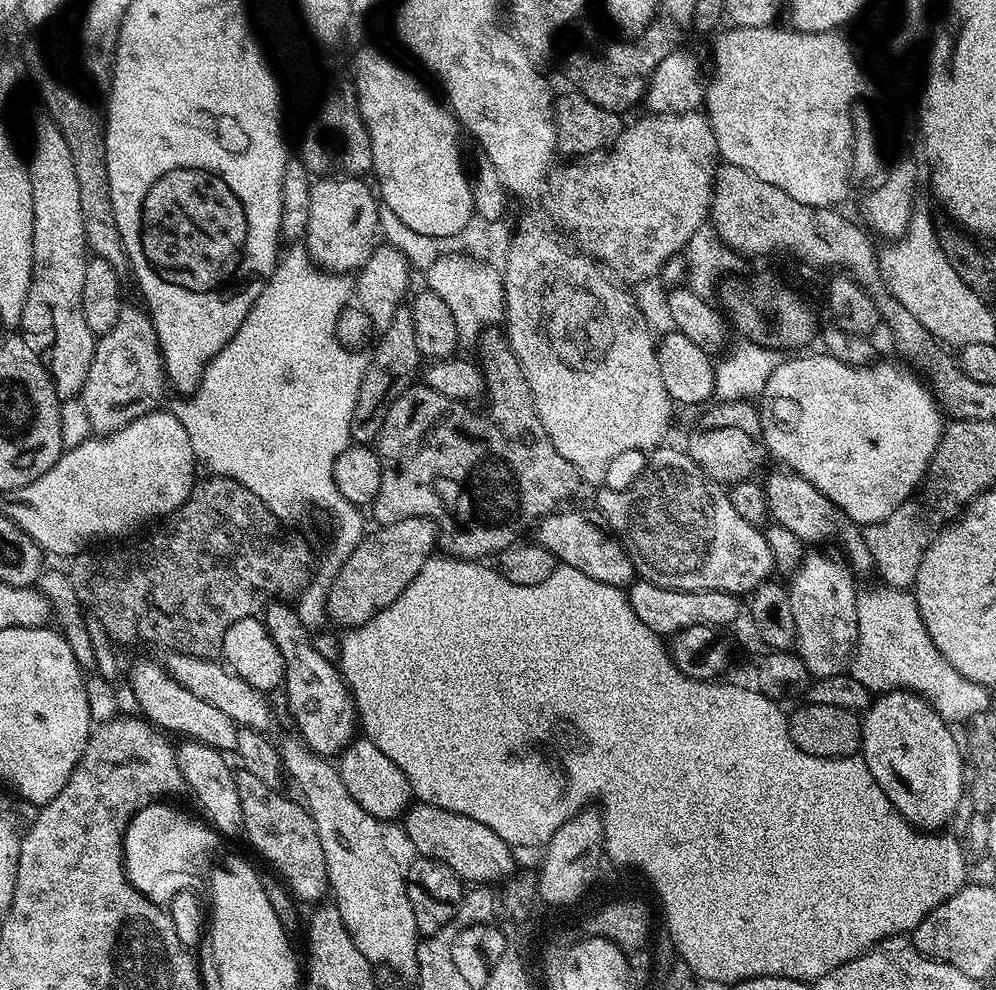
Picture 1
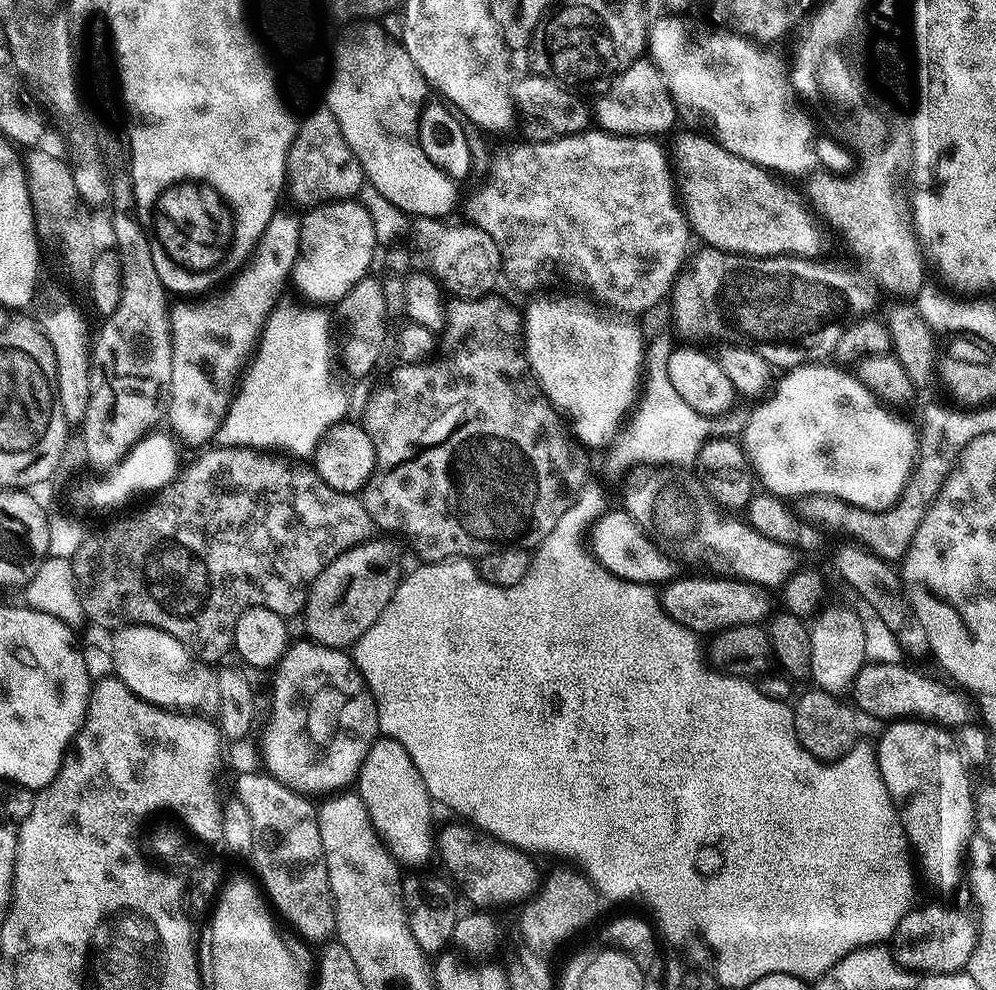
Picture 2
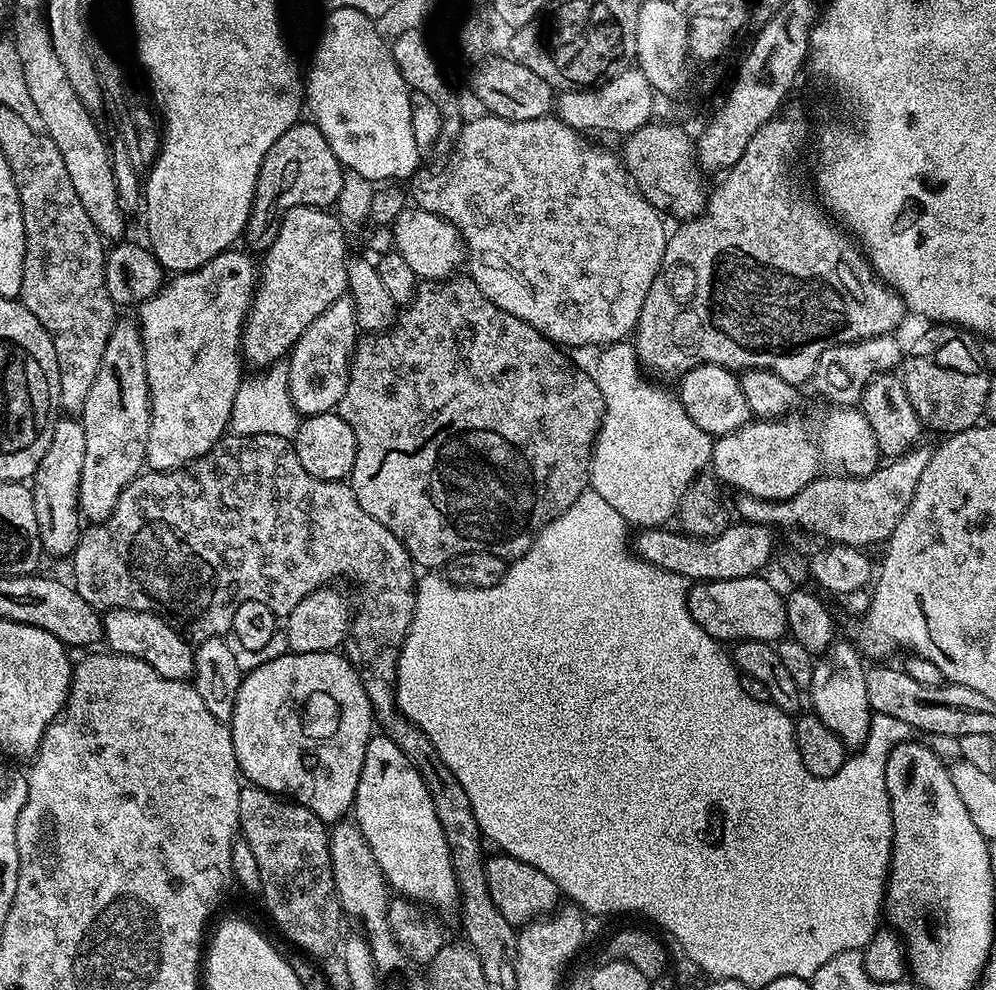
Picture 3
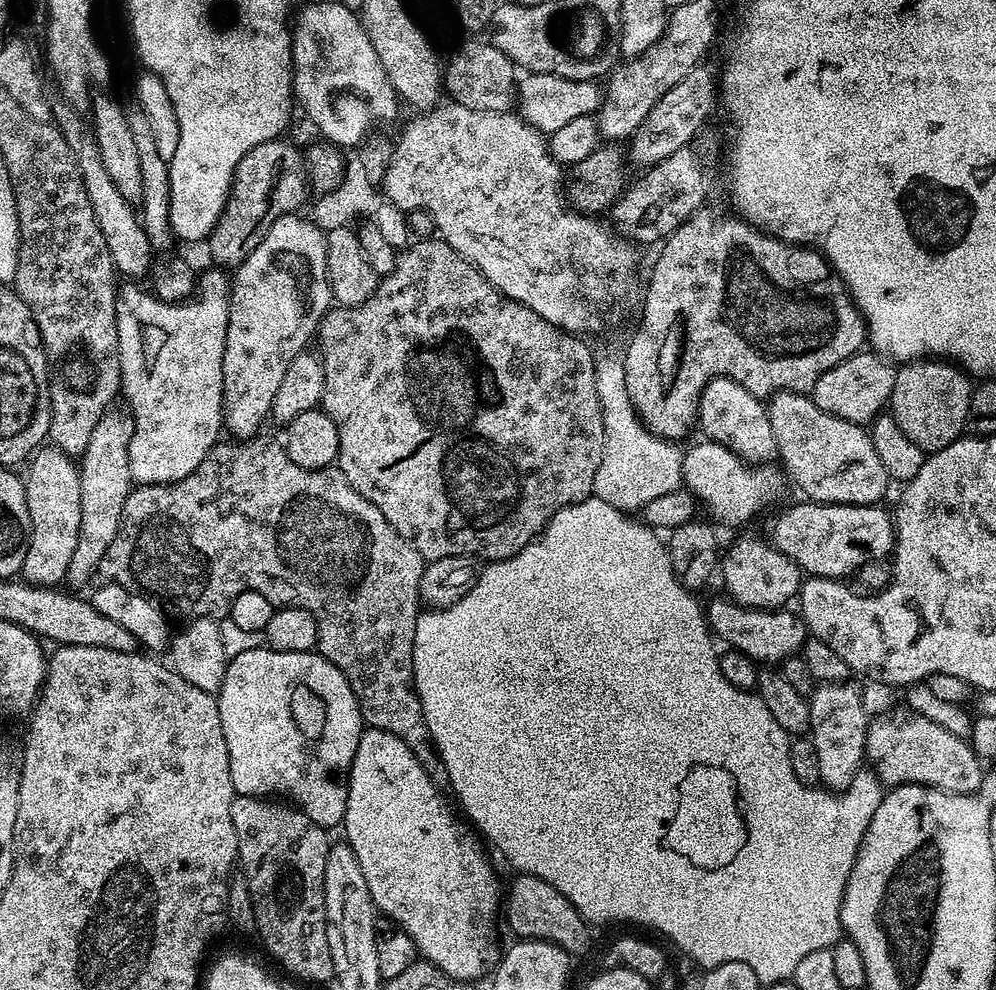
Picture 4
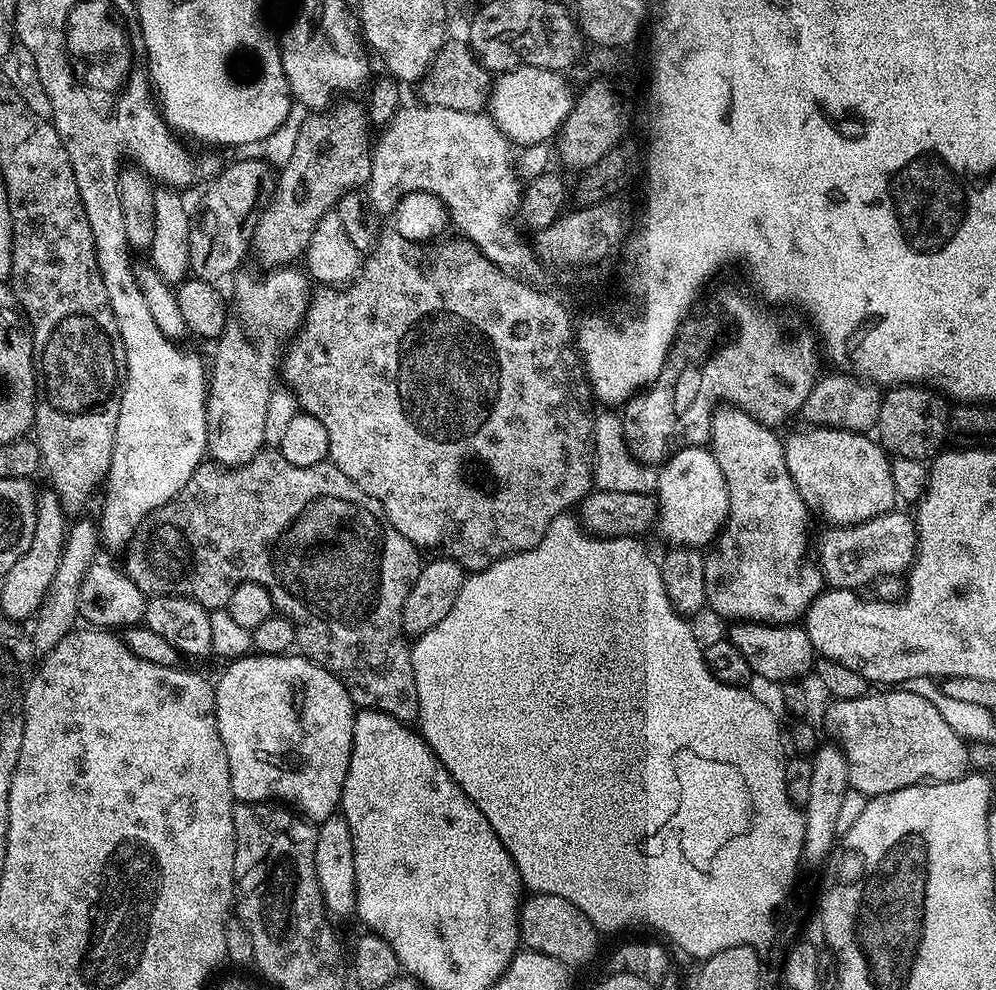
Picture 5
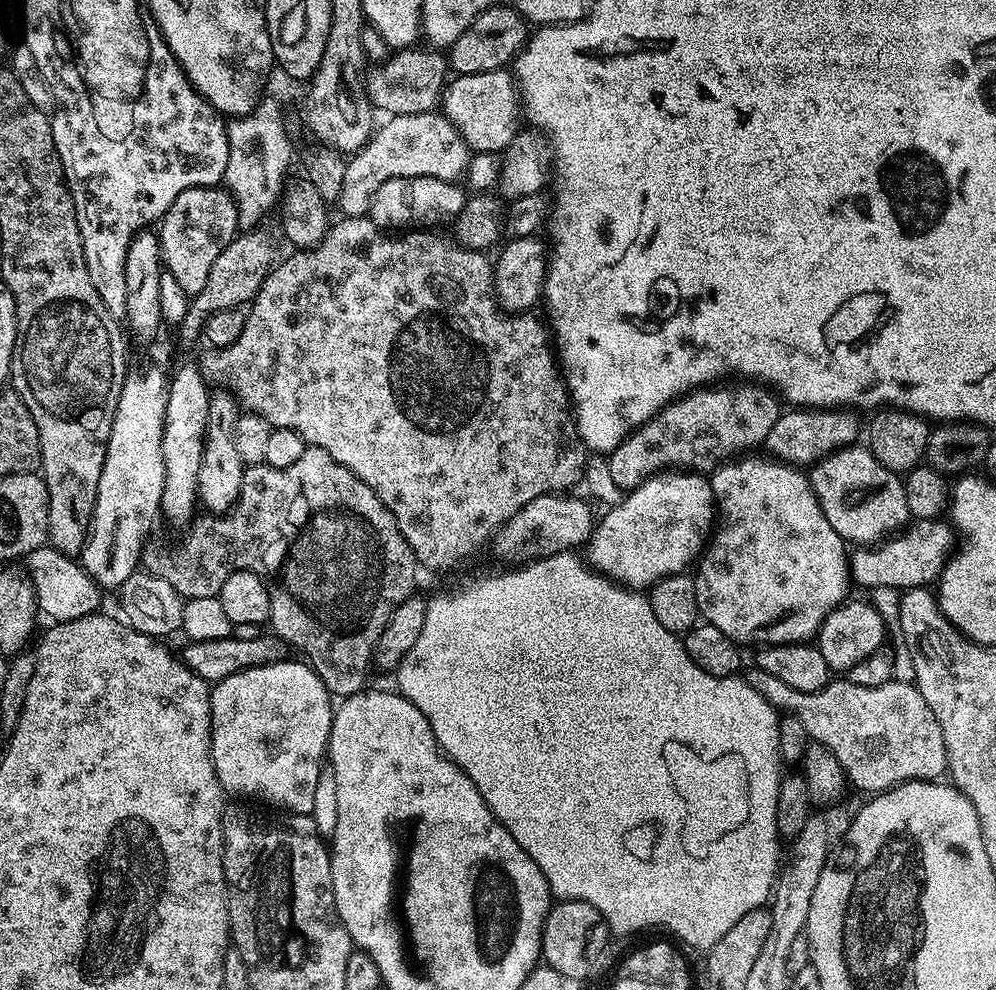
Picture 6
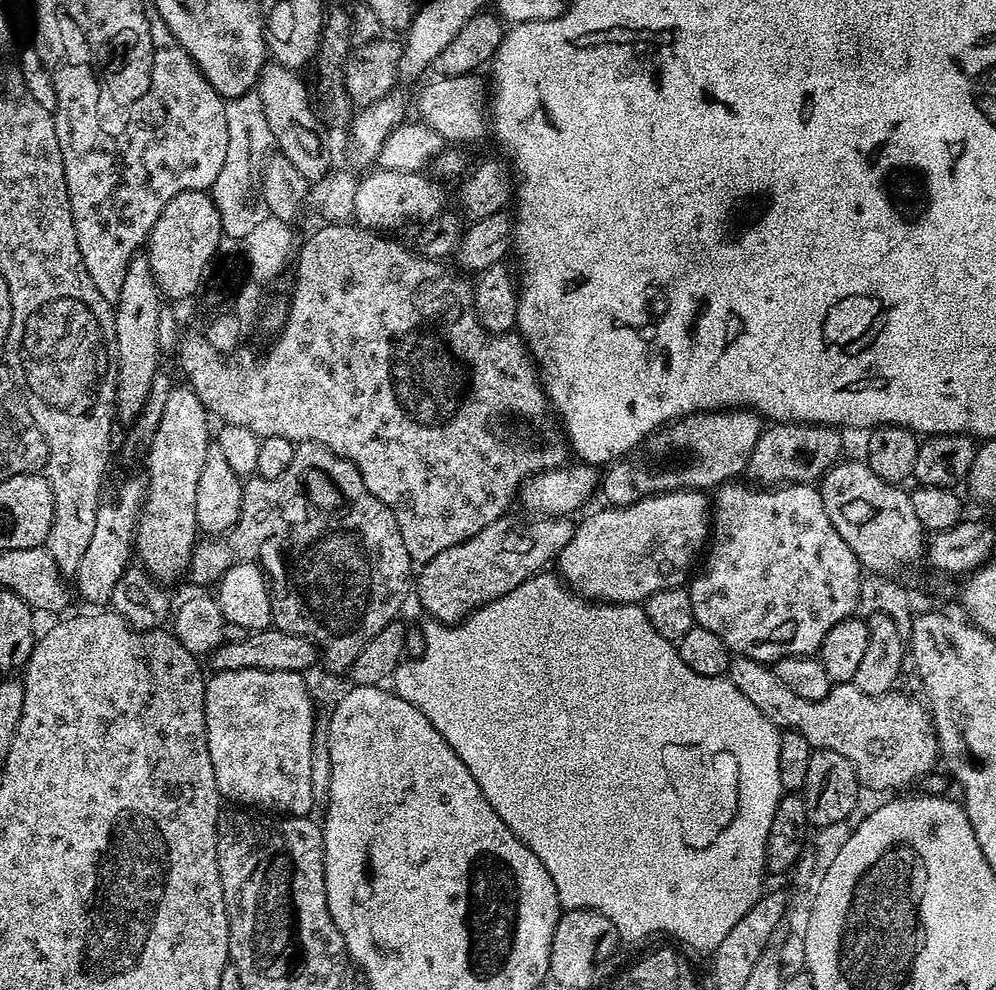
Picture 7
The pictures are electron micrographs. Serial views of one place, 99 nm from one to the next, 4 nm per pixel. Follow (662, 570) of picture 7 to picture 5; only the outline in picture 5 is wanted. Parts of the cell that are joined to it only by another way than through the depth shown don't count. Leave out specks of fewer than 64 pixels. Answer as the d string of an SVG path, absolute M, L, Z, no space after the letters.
M707 447L681 448L664 460L658 472L658 529L665 545L703 549L704 544L715 541L722 526L728 523L732 507L728 480L722 466L718 466L716 455Z

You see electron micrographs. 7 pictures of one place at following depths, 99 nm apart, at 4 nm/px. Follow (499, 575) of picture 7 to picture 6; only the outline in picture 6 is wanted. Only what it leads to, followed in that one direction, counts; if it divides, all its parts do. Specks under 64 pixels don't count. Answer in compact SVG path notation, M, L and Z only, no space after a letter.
M553 494L534 498L534 502L527 504L510 522L500 528L498 544L500 540L501 554L509 556L512 562L527 562L533 558L553 556L556 552L571 552L579 549L579 544L587 545L598 525L598 516L592 513L592 508L586 501L572 495L576 494Z

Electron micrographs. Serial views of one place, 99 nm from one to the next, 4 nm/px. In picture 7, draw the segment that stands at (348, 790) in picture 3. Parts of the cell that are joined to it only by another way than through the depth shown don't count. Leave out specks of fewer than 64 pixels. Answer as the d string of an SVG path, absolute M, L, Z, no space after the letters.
M246 668L209 675L204 685L206 738L221 797L236 806L259 806L264 810L286 810L290 816L308 816L314 802L311 752L317 709L299 672Z

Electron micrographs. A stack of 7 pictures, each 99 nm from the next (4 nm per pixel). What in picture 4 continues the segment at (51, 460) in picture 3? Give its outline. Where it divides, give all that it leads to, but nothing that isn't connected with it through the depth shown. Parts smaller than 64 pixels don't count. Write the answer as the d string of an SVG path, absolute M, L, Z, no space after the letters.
M54 446L41 447L31 457L28 466L28 476L25 475L23 481L30 527L19 575L23 583L37 588L51 588L65 579L70 554L74 554L74 546L78 544L82 514L80 471L69 457Z

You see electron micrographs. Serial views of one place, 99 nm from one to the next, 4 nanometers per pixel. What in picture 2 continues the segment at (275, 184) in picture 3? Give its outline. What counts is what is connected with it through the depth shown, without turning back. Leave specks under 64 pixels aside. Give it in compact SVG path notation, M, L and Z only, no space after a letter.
M326 106L300 120L287 152L285 166L286 192L301 208L316 207L334 200L355 197L365 178L361 164L349 148L333 112Z

